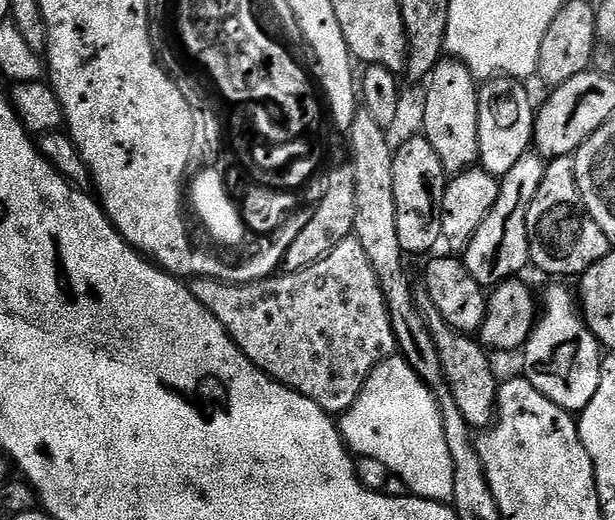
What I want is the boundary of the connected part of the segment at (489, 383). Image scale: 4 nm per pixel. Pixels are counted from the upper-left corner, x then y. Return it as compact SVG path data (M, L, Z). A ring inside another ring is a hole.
M420 290L416 294L416 305L420 308L422 318L434 338L434 346L438 346L438 358L442 358L442 372L448 384L450 394L466 422L474 430L483 430L496 419L496 394L498 379L492 369L493 357L489 355L479 339L473 338L469 333L454 330L438 314L438 306L428 297L427 292Z

